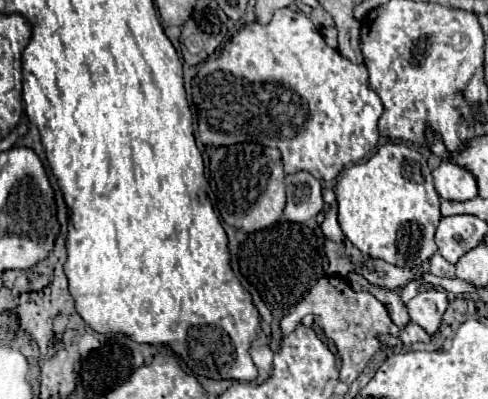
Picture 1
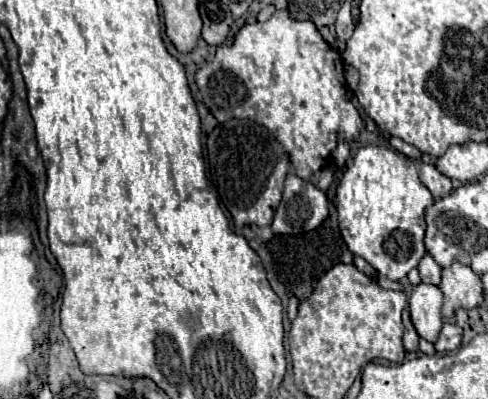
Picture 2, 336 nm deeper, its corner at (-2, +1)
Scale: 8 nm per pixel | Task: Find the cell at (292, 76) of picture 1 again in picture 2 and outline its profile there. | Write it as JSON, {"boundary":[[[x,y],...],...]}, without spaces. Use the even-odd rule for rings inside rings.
{"boundary":[[[276,10],[266,22],[244,24],[234,42],[230,46],[218,46],[214,60],[196,72],[196,84],[218,122],[226,122],[228,118],[252,118],[266,126],[290,154],[296,174],[304,180],[322,170],[328,154],[336,148],[340,138],[354,140],[364,128],[360,112],[344,98],[346,80],[340,54],[330,48],[312,22],[292,20],[286,10]]]}

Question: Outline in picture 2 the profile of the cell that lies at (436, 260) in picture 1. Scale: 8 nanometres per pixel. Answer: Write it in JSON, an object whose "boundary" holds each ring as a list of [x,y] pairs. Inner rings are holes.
{"boundary":[[[426,254],[418,264],[418,272],[420,272],[420,278],[424,284],[438,284],[442,268],[434,262],[434,258],[430,254]]]}

